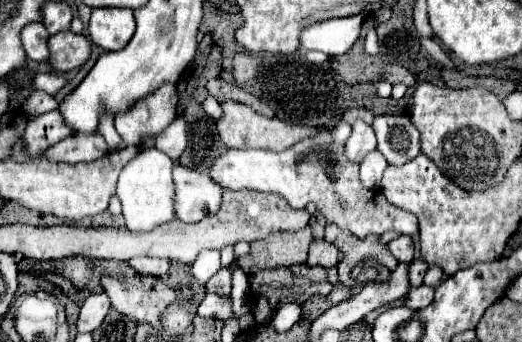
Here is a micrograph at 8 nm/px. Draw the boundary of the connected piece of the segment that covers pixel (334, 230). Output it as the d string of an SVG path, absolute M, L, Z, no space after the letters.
M332 223L332 225L326 227L324 239L330 241L330 243L334 243L344 253L344 259L338 265L340 273L344 271L344 275L348 275L366 257L376 257L390 271L396 269L396 265L398 265L398 261L392 257L392 253L388 251L388 247L384 243L380 243L378 235L372 235L372 237L366 237L366 239L358 239L350 231L344 231L344 229L340 229L338 225Z

